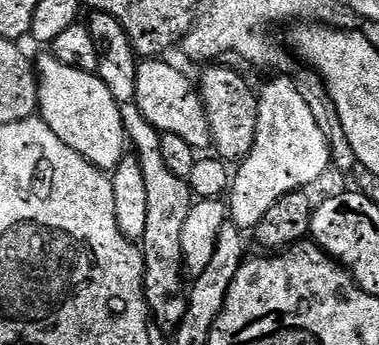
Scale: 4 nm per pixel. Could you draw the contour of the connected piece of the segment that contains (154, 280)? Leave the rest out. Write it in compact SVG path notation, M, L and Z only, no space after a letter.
M167 171L160 173L158 181L147 179L144 183L148 189L148 225L140 240L140 250L145 256L143 289L153 322L174 329L182 322L186 312L188 283L182 280L184 264L180 251L180 229L184 229L184 220L188 218L192 206L192 192L187 180Z

